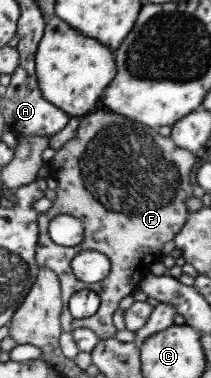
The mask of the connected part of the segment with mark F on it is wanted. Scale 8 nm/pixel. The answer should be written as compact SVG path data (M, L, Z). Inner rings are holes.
M96 111L81 117L75 136L56 150L46 165L49 176L57 182L54 190L56 196L51 201L51 207L37 216L38 244L34 260L37 267L47 267L57 277L62 302L60 331L71 333L73 329L85 327L91 329L99 339L113 338L116 329L111 322L111 316L118 308L119 301L134 293L139 283L149 275L150 267L159 255L163 243L171 241L185 223L189 212L185 206L185 199L192 196L189 173L195 165L195 154L177 147L170 136L161 136L156 128L147 127L135 120L129 121L121 115L113 115L113 112ZM61 214L76 217L82 223L83 239L77 245L65 247L49 239L48 223L53 217ZM87 250L102 253L110 261L109 275L101 282L85 284L75 280L71 273L71 259L76 253ZM80 289L95 292L99 298L99 308L91 317L76 319L68 313L68 298Z

